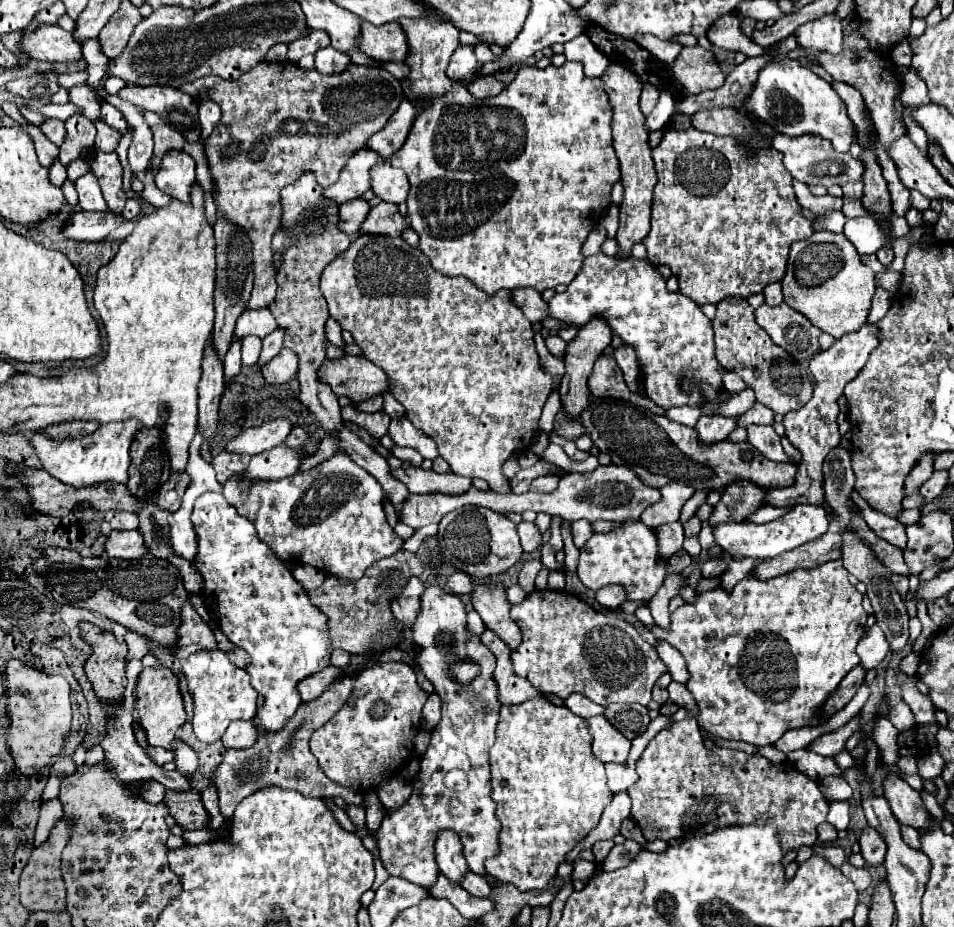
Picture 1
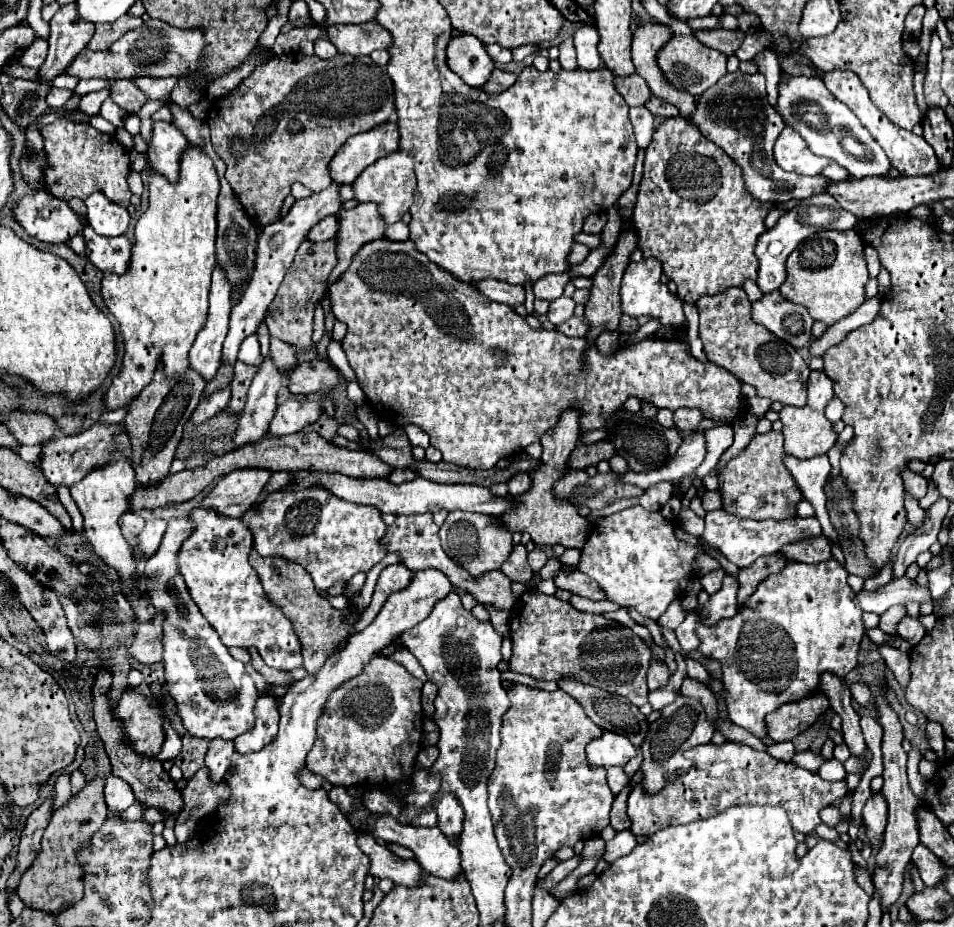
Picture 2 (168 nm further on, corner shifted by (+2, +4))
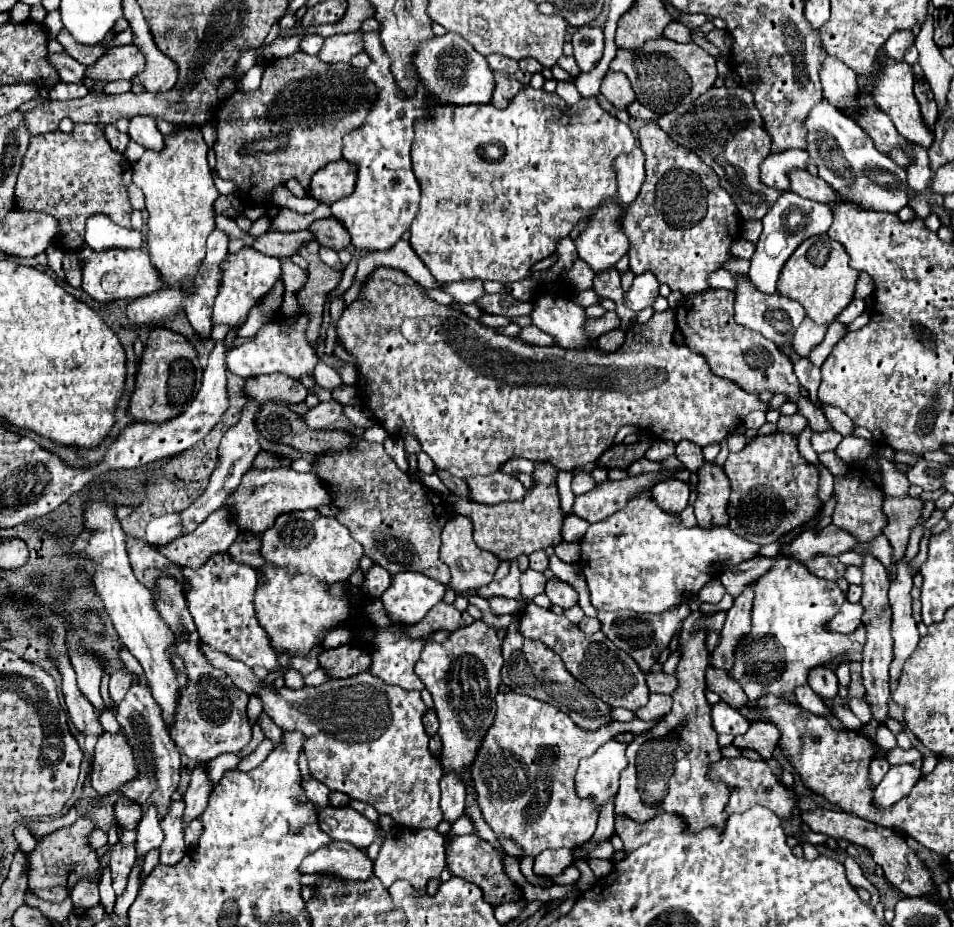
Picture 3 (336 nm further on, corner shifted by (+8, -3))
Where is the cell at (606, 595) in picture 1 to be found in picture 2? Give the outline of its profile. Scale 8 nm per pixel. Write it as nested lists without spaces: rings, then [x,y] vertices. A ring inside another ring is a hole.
[[[578,570],[574,574],[564,574],[564,572],[558,572],[558,576],[554,578],[556,586],[562,588],[562,590],[570,590],[572,594],[578,594],[578,596],[584,596],[584,598],[590,598],[590,600],[604,600],[604,590],[592,582],[590,578],[584,578],[584,574],[578,574]]]

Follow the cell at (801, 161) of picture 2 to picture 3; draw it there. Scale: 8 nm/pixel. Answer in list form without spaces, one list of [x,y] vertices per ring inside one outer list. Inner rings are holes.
[[[790,149],[790,153],[778,153],[768,155],[760,165],[760,181],[766,187],[776,187],[780,191],[786,191],[790,187],[788,173],[790,169],[806,169],[808,153],[800,149]]]

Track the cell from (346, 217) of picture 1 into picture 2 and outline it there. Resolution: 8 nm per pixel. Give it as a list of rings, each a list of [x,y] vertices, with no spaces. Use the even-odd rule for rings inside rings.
[[[328,216],[324,218],[322,222],[318,222],[310,234],[308,234],[308,240],[312,242],[322,242],[322,240],[330,240],[330,238],[336,238],[338,234],[338,216]]]

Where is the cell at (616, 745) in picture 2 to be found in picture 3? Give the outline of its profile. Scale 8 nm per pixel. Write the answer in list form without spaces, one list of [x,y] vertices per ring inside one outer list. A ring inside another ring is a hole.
[[[610,739],[592,757],[580,761],[576,771],[578,797],[594,797],[594,807],[600,811],[618,793],[618,777],[626,765],[626,745]]]

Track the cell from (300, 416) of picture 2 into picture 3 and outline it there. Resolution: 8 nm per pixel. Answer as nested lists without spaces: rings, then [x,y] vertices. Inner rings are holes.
[[[328,401],[328,403],[320,403],[320,405],[312,407],[306,415],[302,415],[302,419],[306,421],[306,425],[310,425],[314,429],[324,429],[324,427],[330,427],[332,423],[336,423],[342,415],[344,415],[342,405],[336,401]]]

